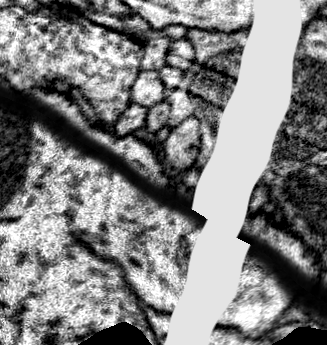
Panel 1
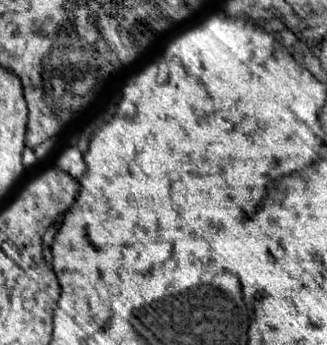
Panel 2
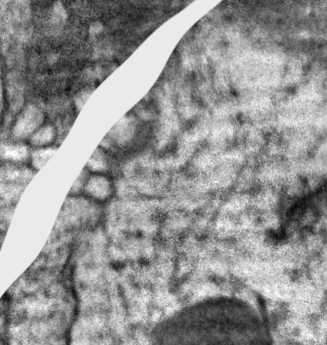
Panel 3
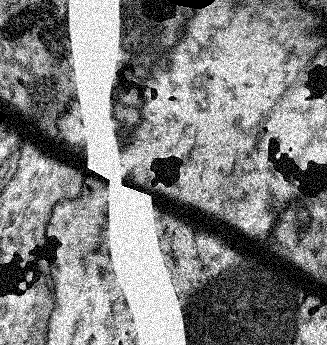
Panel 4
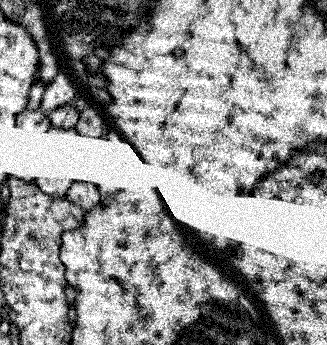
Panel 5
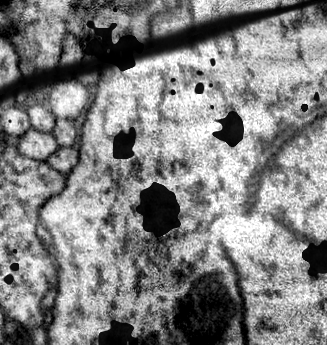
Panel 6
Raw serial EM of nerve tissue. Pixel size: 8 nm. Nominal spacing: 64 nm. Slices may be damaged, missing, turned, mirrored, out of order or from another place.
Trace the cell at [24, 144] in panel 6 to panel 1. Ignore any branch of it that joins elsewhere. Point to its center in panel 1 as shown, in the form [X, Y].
[146, 91]

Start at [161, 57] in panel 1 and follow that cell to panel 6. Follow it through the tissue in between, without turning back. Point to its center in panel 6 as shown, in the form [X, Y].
[16, 121]

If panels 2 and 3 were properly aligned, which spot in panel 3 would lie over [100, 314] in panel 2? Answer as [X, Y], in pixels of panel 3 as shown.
[117, 329]

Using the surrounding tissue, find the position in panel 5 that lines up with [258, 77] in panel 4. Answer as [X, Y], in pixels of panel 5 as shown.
[246, 49]

